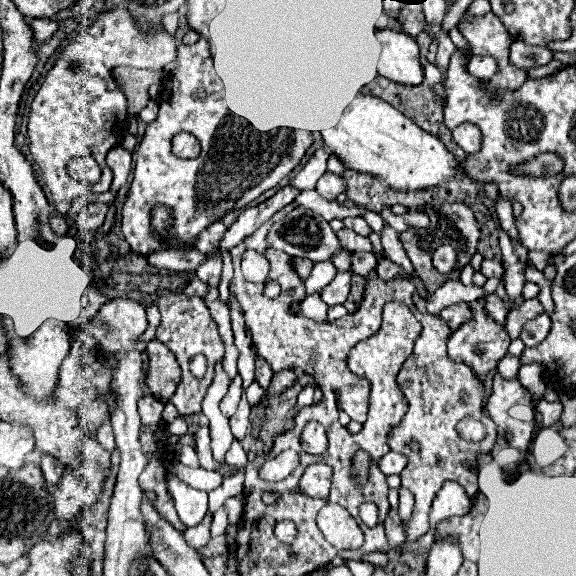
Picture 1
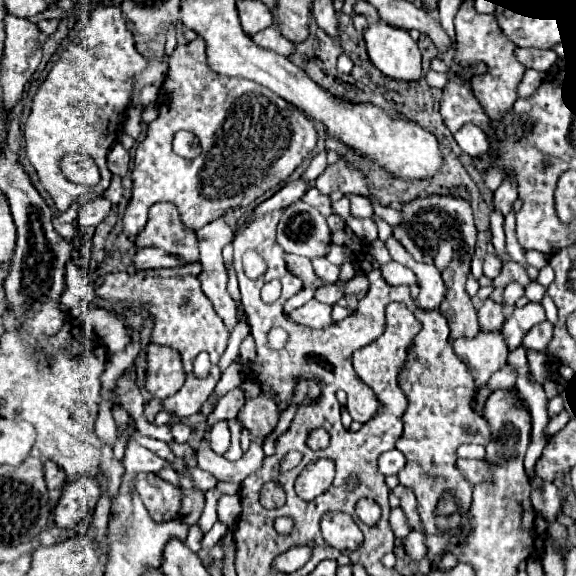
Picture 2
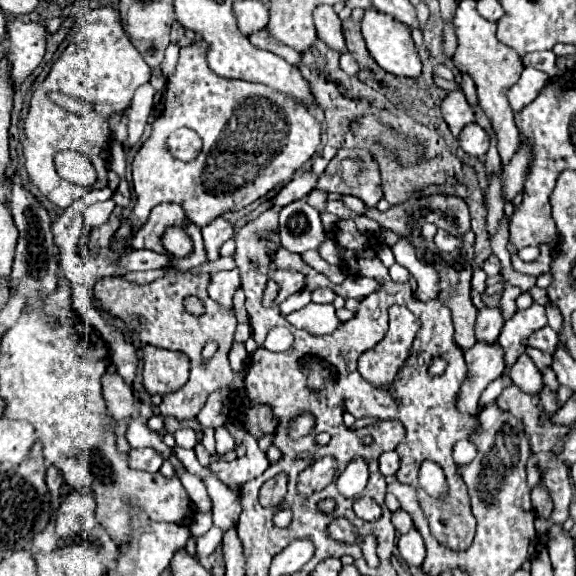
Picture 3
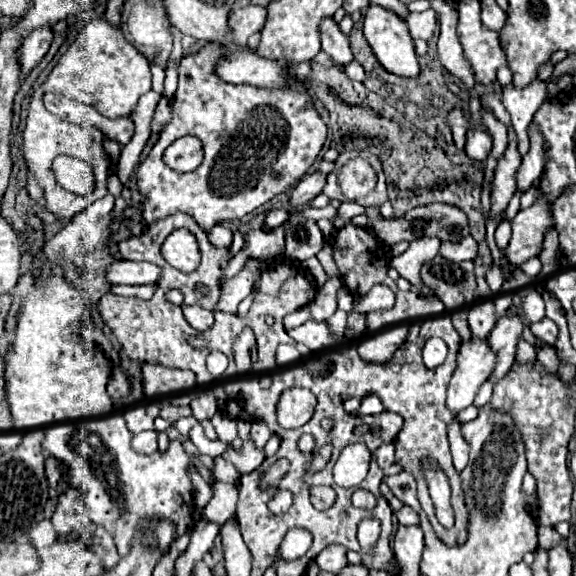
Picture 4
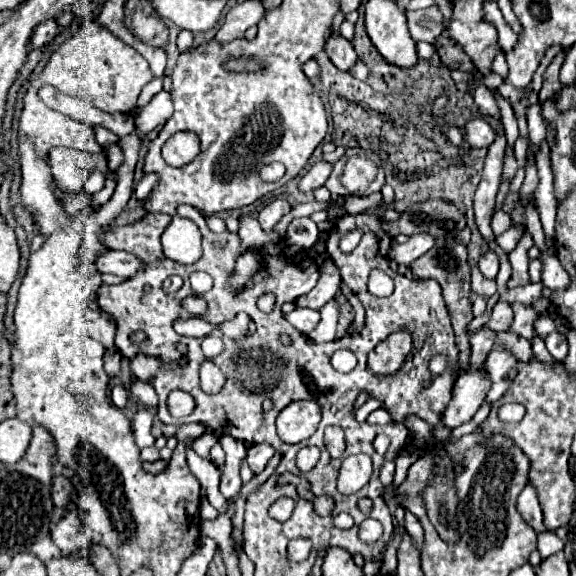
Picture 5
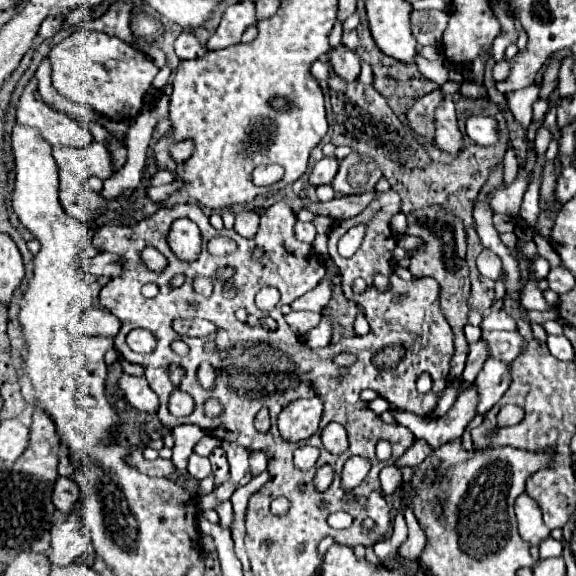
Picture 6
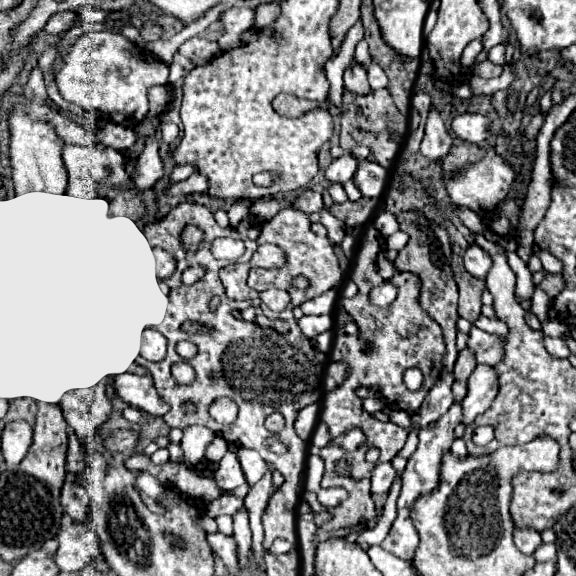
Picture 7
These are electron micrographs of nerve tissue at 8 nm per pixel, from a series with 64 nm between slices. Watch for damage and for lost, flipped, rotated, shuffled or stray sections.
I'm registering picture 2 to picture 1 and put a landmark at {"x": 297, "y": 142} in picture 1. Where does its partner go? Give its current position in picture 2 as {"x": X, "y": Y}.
{"x": 297, "y": 142}

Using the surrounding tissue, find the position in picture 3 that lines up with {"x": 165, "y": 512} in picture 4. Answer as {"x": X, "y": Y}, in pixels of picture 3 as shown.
{"x": 168, "y": 524}

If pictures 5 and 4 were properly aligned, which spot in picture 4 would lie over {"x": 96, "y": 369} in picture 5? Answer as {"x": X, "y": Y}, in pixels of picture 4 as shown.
{"x": 100, "y": 383}

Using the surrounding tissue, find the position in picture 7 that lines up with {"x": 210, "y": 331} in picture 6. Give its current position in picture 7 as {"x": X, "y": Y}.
{"x": 218, "y": 332}

